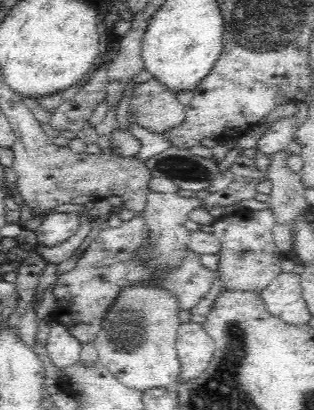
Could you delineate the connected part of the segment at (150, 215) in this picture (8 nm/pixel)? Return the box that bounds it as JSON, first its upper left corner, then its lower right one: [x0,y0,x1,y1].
[138,190,205,268]

